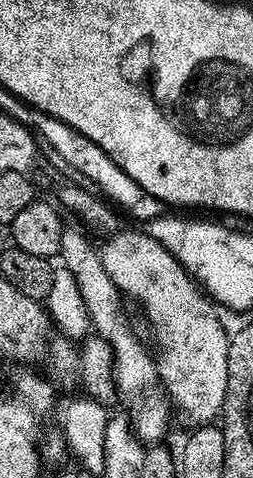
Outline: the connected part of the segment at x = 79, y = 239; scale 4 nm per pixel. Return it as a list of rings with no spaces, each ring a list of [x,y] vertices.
[[[67,227],[62,234],[61,263],[72,274],[76,286],[82,295],[86,314],[90,317],[93,331],[103,340],[109,340],[114,350],[114,382],[119,397],[130,403],[129,419],[139,440],[143,442],[158,442],[166,432],[166,408],[162,405],[163,397],[154,393],[154,387],[159,387],[158,366],[154,357],[140,341],[134,337],[132,329],[126,325],[122,312],[118,309],[120,293],[117,286],[108,278],[102,265],[102,258],[97,247],[90,245],[91,237],[85,231]]]

